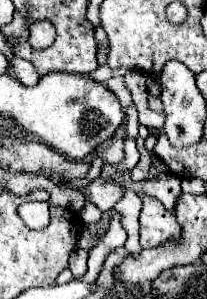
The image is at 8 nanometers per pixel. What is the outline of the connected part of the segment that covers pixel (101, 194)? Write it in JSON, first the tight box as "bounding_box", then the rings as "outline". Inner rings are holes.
{"bounding_box":[82,176,122,212],"outline":[[[100,176],[100,178],[92,180],[86,188],[82,188],[82,194],[84,194],[86,204],[92,202],[92,204],[96,204],[102,212],[106,212],[106,210],[112,210],[112,206],[122,198],[122,188],[120,188],[116,182],[104,180],[104,178]]]}

